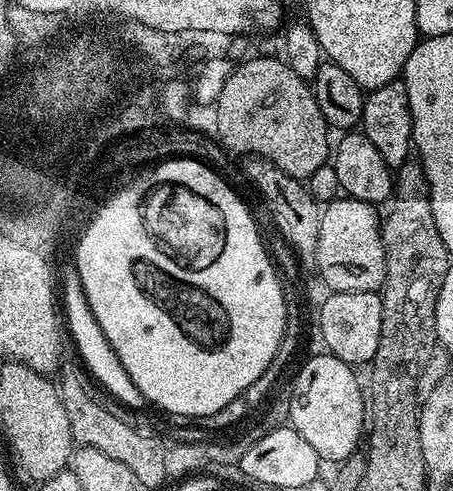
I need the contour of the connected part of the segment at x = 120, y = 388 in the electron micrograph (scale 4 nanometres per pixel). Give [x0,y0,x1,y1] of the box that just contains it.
[60,273,146,409]

